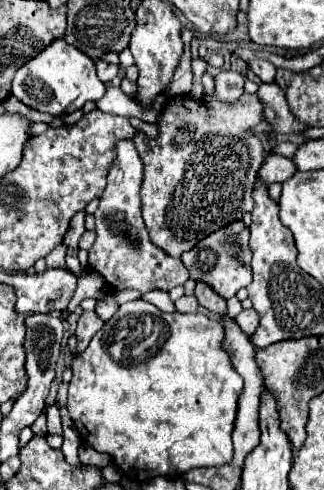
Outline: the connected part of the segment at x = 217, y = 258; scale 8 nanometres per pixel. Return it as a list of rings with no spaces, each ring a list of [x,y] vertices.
[[[236,221],[208,237],[204,237],[192,251],[182,255],[182,263],[186,265],[186,269],[190,271],[190,277],[194,281],[204,281],[220,297],[230,299],[236,295],[238,289],[248,287],[252,283],[252,267],[250,267],[252,253],[248,249],[248,237],[250,237],[250,231],[244,227],[242,221]]]

